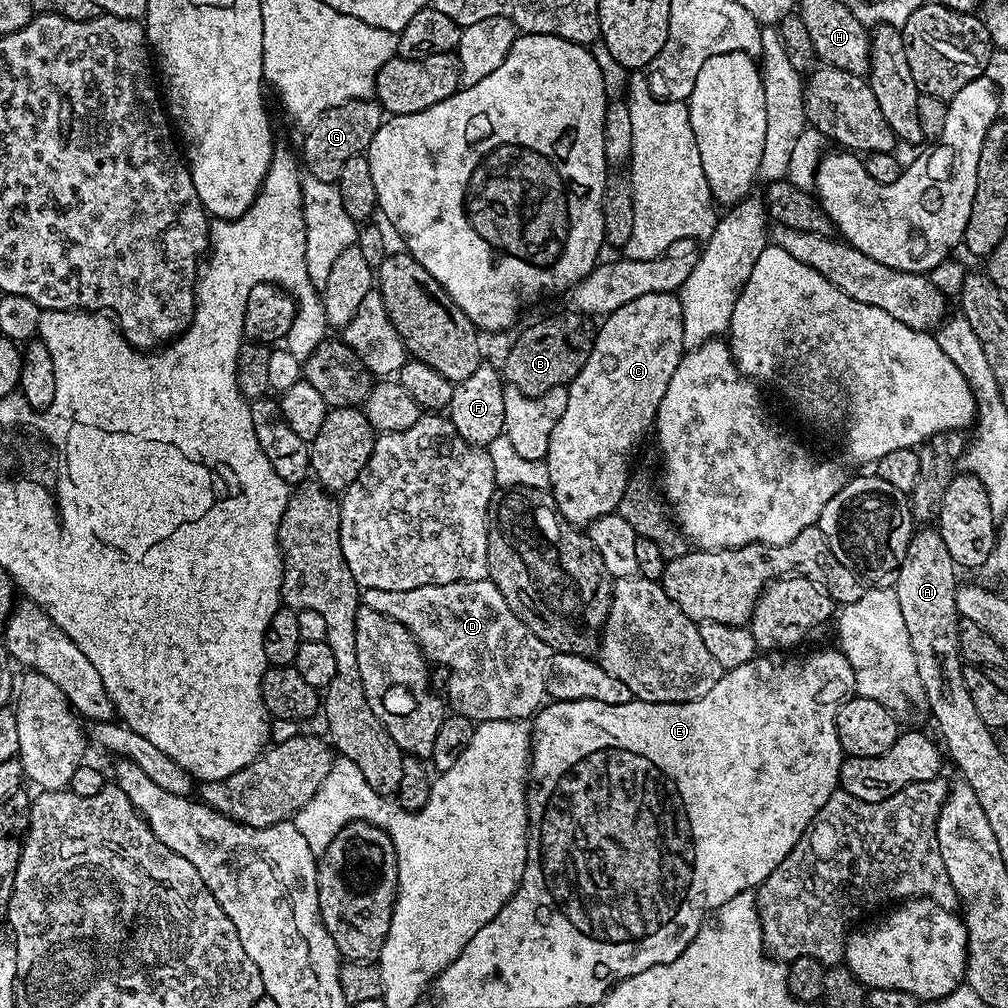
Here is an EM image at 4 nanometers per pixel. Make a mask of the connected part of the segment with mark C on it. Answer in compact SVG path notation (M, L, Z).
M655 292L654 294L642 294L642 298L634 298L626 302L618 310L608 313L603 317L601 326L595 333L592 341L592 349L582 366L582 370L575 376L571 384L567 385L568 397L566 398L566 411L562 418L558 418L558 426L554 426L554 434L550 434L550 446L546 463L548 466L548 482L550 495L555 503L557 512L569 525L587 526L594 523L598 518L613 515L622 502L623 492L627 488L630 479L628 463L632 460L632 451L644 440L644 435L649 435L650 429L656 422L656 411L662 402L662 394L666 394L666 386L670 386L670 378L674 378L674 370L678 370L678 362L683 358L686 349L682 340L682 306L679 295L670 292Z

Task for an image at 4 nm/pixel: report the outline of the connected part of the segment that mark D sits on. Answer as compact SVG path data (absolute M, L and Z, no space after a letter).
M491 578L418 586L414 590L365 588L362 592L362 604L365 608L373 608L402 622L402 626L410 630L425 657L433 665L445 664L449 667L452 673L446 689L446 700L453 713L466 716L473 722L481 720L524 722L539 712L545 703L544 687L548 659L552 657L553 649L549 648L546 642L542 642L542 638L538 638L538 634L534 634L534 630L530 630L526 622L516 617L516 612L510 610L506 598L502 598L498 586Z

